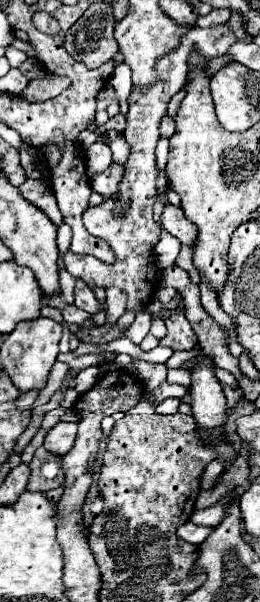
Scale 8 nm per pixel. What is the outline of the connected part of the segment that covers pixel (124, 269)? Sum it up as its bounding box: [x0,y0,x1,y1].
[63,23,235,313]

